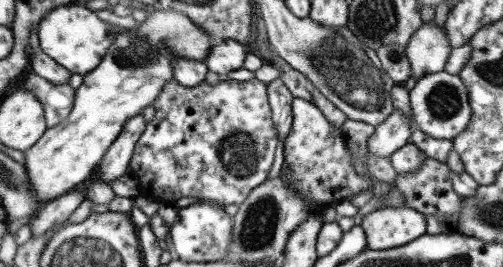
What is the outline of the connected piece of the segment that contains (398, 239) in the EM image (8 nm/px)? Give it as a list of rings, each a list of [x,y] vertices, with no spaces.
[[[406,206],[373,211],[363,216],[360,225],[371,251],[401,247],[426,233],[424,218]]]

